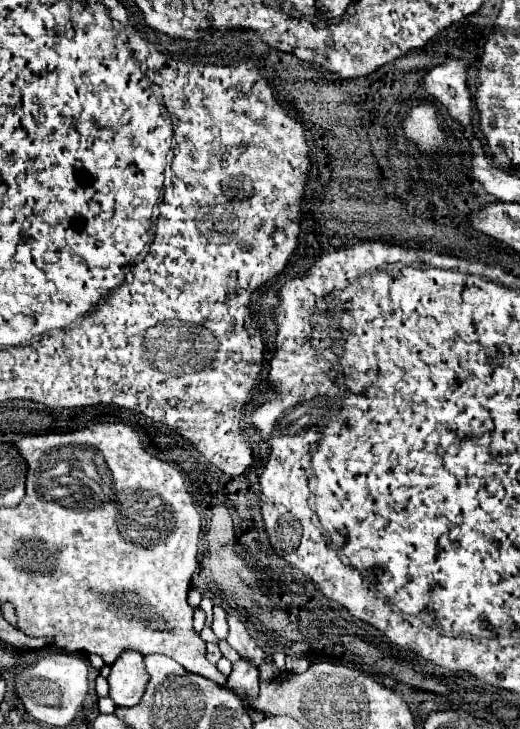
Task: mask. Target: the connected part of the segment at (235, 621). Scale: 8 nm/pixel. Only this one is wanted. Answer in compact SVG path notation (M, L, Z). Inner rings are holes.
M228 614L228 624L230 624L230 634L228 634L228 644L244 658L250 660L250 664L256 664L256 668L260 668L266 662L266 654L262 652L262 648L258 648L258 644L254 642L254 638L246 632L242 620L234 614Z

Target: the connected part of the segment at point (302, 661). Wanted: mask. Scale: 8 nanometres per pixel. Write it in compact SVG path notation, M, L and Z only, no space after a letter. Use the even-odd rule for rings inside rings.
M286 656L285 659L285 670L289 673L300 674L305 672L310 666L308 658Z

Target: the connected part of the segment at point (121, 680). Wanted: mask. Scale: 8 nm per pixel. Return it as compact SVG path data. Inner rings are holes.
M124 652L114 664L108 678L110 698L116 706L136 706L144 694L148 674L144 670L142 654Z

